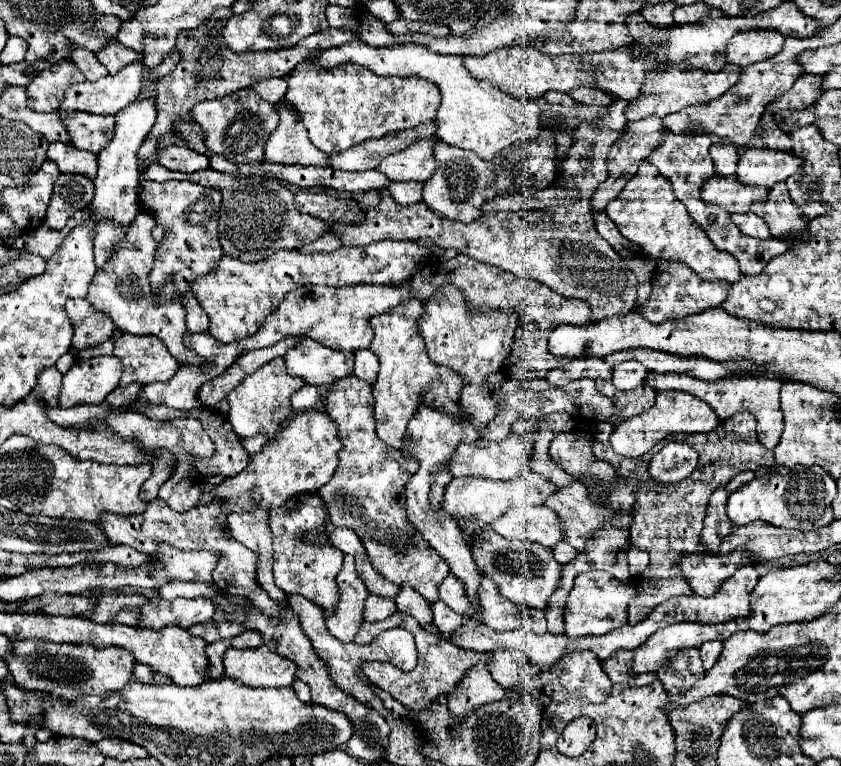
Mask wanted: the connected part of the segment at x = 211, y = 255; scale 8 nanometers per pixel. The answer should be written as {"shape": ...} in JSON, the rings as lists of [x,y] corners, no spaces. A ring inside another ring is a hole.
{"shape":[[[140,180],[138,188],[138,208],[154,216],[158,226],[164,230],[164,238],[156,246],[156,262],[150,272],[152,288],[160,288],[168,280],[176,280],[176,296],[186,304],[186,324],[188,332],[206,332],[208,316],[200,308],[198,300],[190,292],[190,282],[208,274],[222,258],[222,248],[218,242],[218,216],[220,216],[220,192],[214,188],[204,188],[192,182],[148,182]]]}

